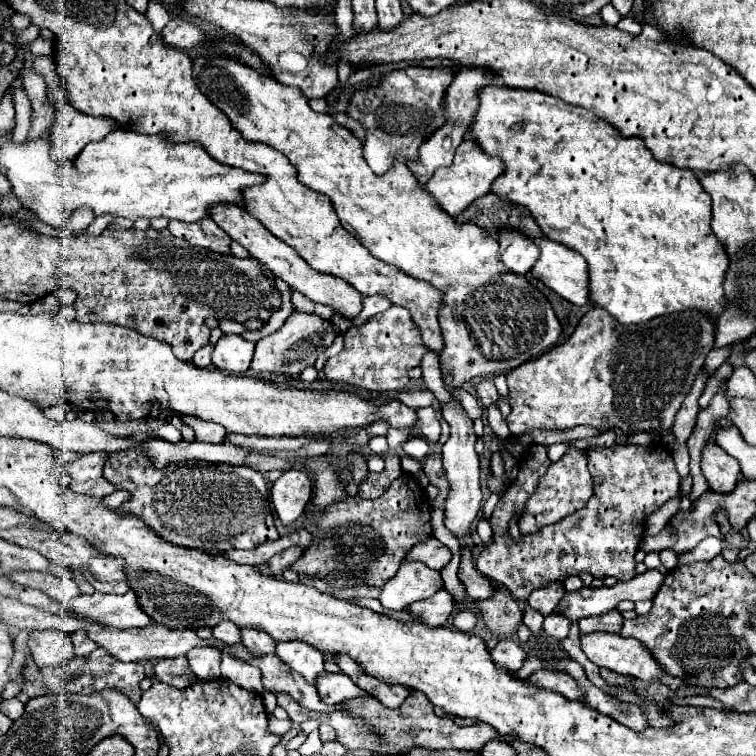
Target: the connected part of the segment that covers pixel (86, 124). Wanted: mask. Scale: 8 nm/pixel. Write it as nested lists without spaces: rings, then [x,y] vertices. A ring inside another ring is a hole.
[[[64,96],[58,98],[58,114],[56,124],[52,130],[52,158],[60,166],[72,166],[74,158],[82,152],[82,148],[92,140],[102,140],[108,132],[114,128],[114,120],[106,118],[94,118],[84,116],[82,112],[76,112]]]

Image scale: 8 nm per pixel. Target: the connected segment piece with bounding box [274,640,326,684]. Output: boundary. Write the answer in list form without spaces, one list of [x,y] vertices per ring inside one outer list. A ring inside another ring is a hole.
[[[300,640],[276,642],[276,652],[274,654],[284,664],[288,664],[294,672],[300,672],[310,684],[314,684],[316,676],[320,672],[324,672],[324,658],[326,656],[306,642],[300,642]]]

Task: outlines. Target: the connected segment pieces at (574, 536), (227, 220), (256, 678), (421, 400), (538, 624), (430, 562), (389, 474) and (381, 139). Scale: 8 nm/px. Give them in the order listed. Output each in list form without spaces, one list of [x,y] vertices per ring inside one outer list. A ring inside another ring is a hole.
[[[530,446],[524,460],[519,460],[518,480],[510,484],[508,492],[500,498],[490,526],[494,530],[494,542],[488,542],[476,560],[476,568],[492,582],[506,586],[514,598],[526,600],[532,590],[542,588],[548,582],[560,582],[568,574],[590,572],[594,578],[614,576],[620,582],[636,576],[634,554],[644,534],[646,518],[656,512],[664,502],[678,496],[678,472],[672,454],[662,446],[612,446],[586,450],[588,470],[593,479],[594,496],[578,512],[564,520],[540,528],[538,534],[524,538],[522,544],[504,540],[508,534],[508,522],[514,512],[522,512],[528,496],[536,488],[536,480],[548,470],[550,460],[546,446]],[[536,464],[536,466],[534,466]],[[523,470],[523,472],[522,472]]]
[[[212,208],[210,212],[210,218],[220,226],[224,228],[224,232],[228,232],[228,236],[236,242],[240,242],[248,252],[250,256],[254,256],[256,260],[260,260],[262,264],[266,264],[276,278],[282,278],[290,288],[294,290],[300,290],[306,298],[314,300],[314,302],[320,302],[320,304],[328,304],[334,308],[334,312],[340,312],[348,318],[356,318],[362,310],[362,296],[360,292],[356,292],[348,282],[344,280],[338,280],[334,276],[328,276],[328,274],[322,274],[314,268],[310,268],[294,248],[290,248],[288,244],[284,244],[282,240],[278,240],[274,234],[270,234],[268,230],[264,230],[262,224],[258,224],[244,208]]]
[[[228,650],[222,652],[222,678],[232,680],[234,684],[240,684],[246,690],[254,690],[260,694],[264,692],[260,670],[252,664],[236,660]]]
[[[408,390],[408,392],[398,392],[398,394],[394,396],[394,400],[402,402],[402,404],[408,406],[408,408],[418,410],[418,408],[430,406],[432,400],[434,400],[434,396],[432,396],[430,390]]]
[[[526,606],[522,614],[524,614],[522,622],[532,630],[532,634],[534,634],[534,636],[542,634],[542,620],[544,620],[544,616],[542,616],[538,610],[534,610],[532,606]]]
[[[428,538],[426,542],[416,544],[416,548],[412,548],[412,552],[408,552],[406,556],[406,560],[420,560],[434,570],[442,570],[450,562],[450,558],[452,552],[436,538]]]
[[[386,456],[386,468],[380,474],[370,474],[366,478],[366,482],[360,486],[358,496],[360,498],[370,498],[370,500],[380,498],[400,474],[402,474],[400,458],[398,456]]]
[[[408,66],[404,70],[386,72],[380,86],[358,90],[352,94],[348,104],[348,116],[358,120],[366,130],[364,158],[374,174],[386,174],[396,160],[418,160],[420,144],[446,122],[444,96],[454,74],[454,68],[444,66]]]

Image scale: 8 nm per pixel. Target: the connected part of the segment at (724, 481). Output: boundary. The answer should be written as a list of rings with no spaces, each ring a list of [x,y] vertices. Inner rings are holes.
[[[706,442],[702,448],[702,472],[716,492],[730,492],[738,478],[740,478],[740,466],[732,456],[728,456],[722,448],[718,448],[714,442]]]

